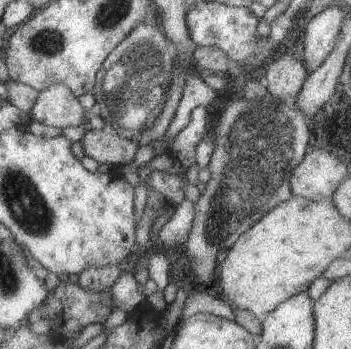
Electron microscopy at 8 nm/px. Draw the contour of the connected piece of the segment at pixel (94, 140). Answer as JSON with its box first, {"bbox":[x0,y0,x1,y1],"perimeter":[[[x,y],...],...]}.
{"bbox":[82,126,139,171],"perimeter":[[[108,126],[104,130],[88,130],[82,136],[84,154],[98,164],[110,164],[114,171],[125,164],[132,165],[139,149],[137,139],[124,139]]]}

